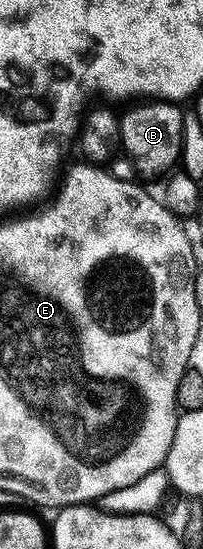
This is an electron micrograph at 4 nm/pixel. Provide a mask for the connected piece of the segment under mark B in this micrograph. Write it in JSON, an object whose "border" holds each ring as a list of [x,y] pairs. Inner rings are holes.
{"border":[[[153,99],[148,103],[137,103],[129,108],[133,107],[134,109],[120,114],[121,147],[124,156],[129,156],[130,163],[145,177],[157,177],[165,172],[168,174],[174,168],[172,165],[176,166],[182,160],[181,148],[184,143],[182,106],[172,101]]]}

